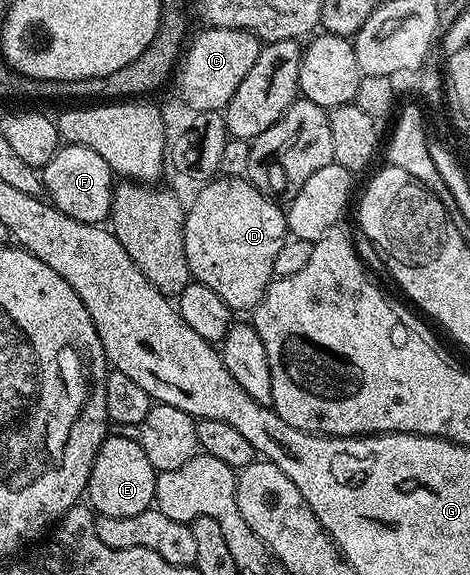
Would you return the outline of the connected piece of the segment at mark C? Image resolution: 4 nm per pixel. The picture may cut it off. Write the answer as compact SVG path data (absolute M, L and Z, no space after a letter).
M206 26L204 30L194 37L193 44L191 39L180 60L181 99L190 107L190 112L221 113L231 101L231 97L235 97L235 89L239 89L243 77L251 73L251 65L255 65L263 43L252 32L243 29L219 29Z

